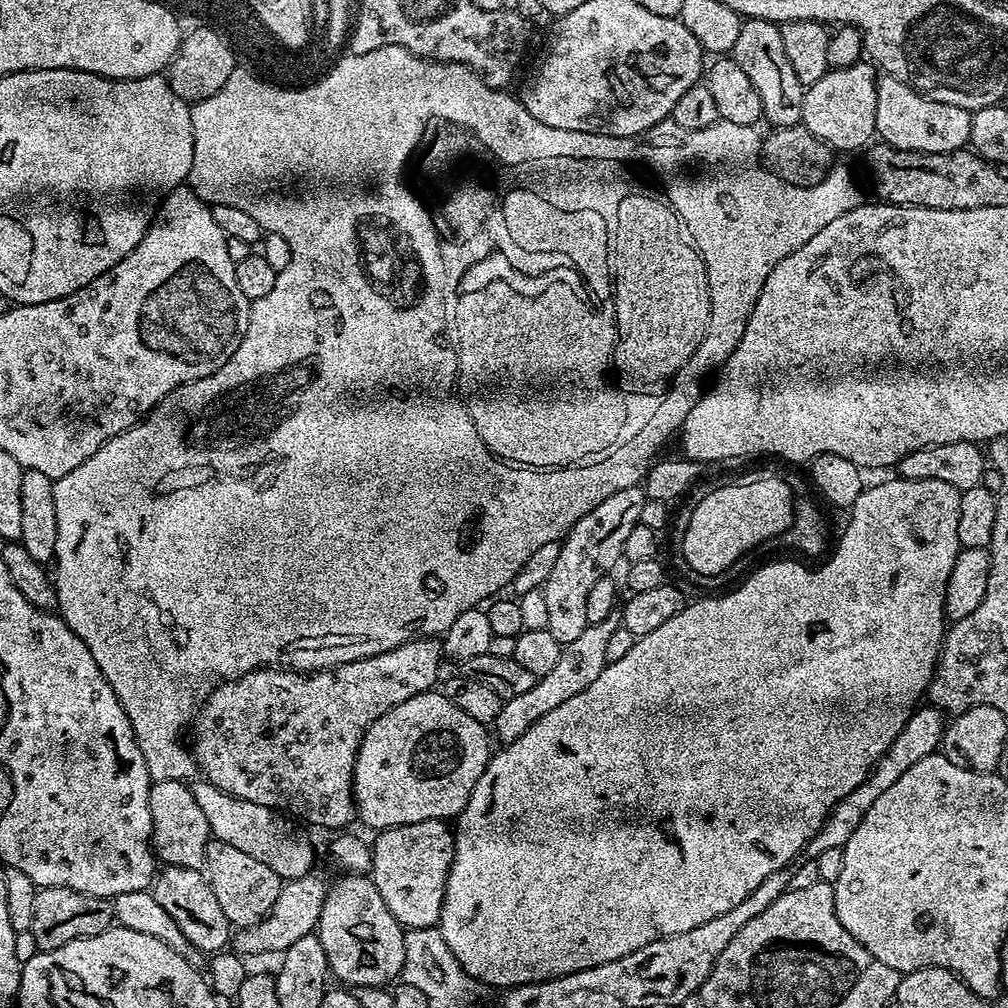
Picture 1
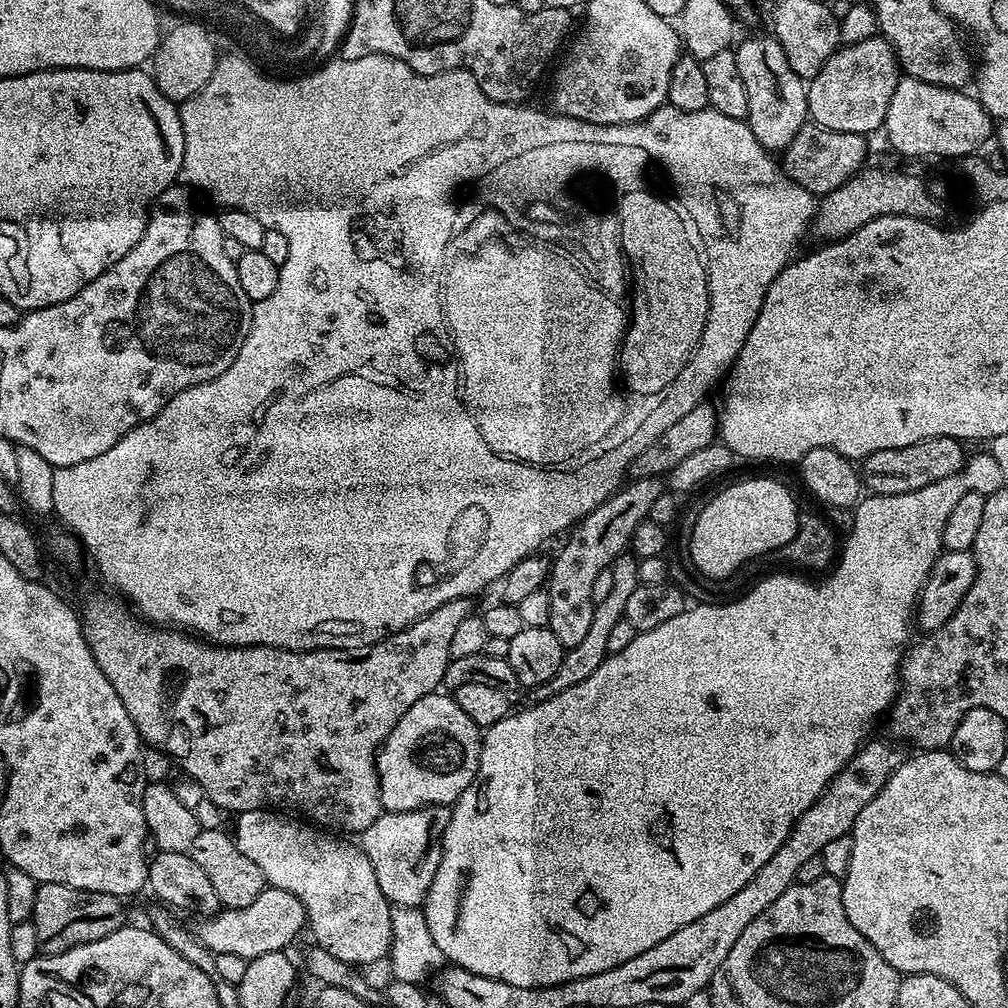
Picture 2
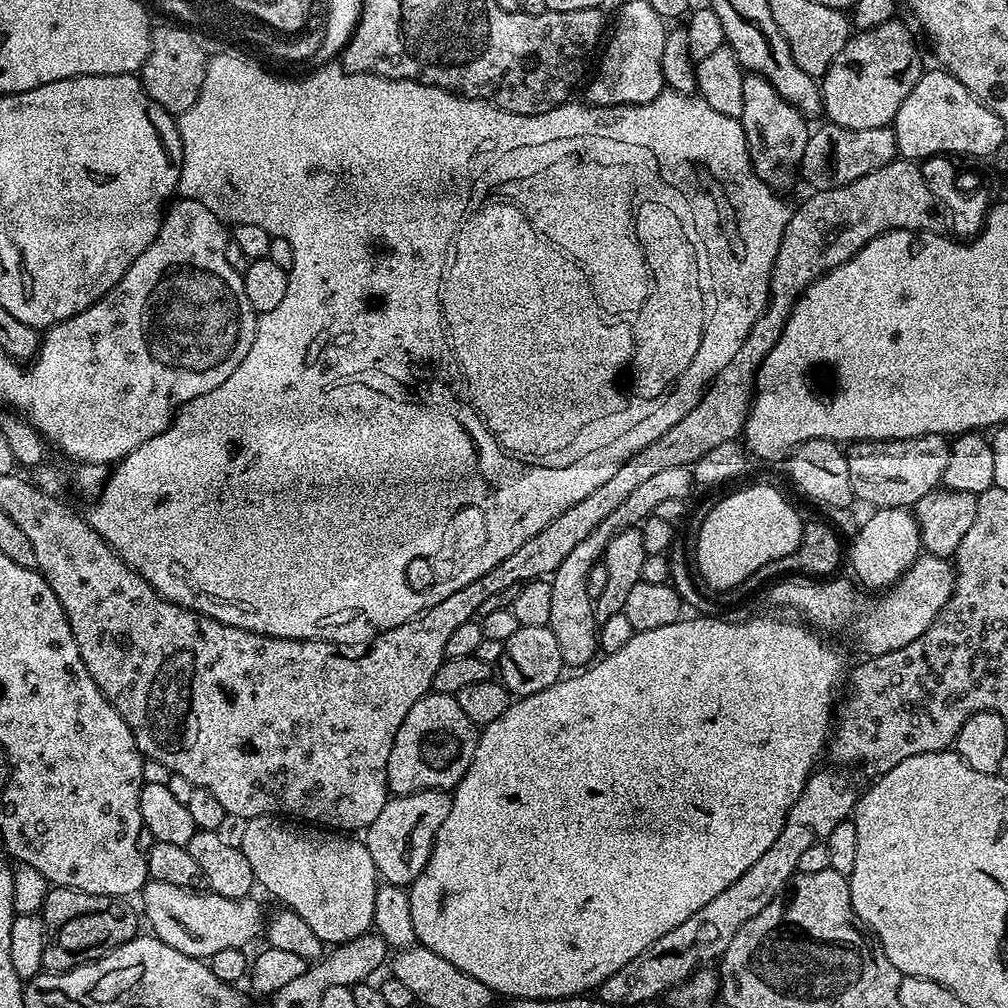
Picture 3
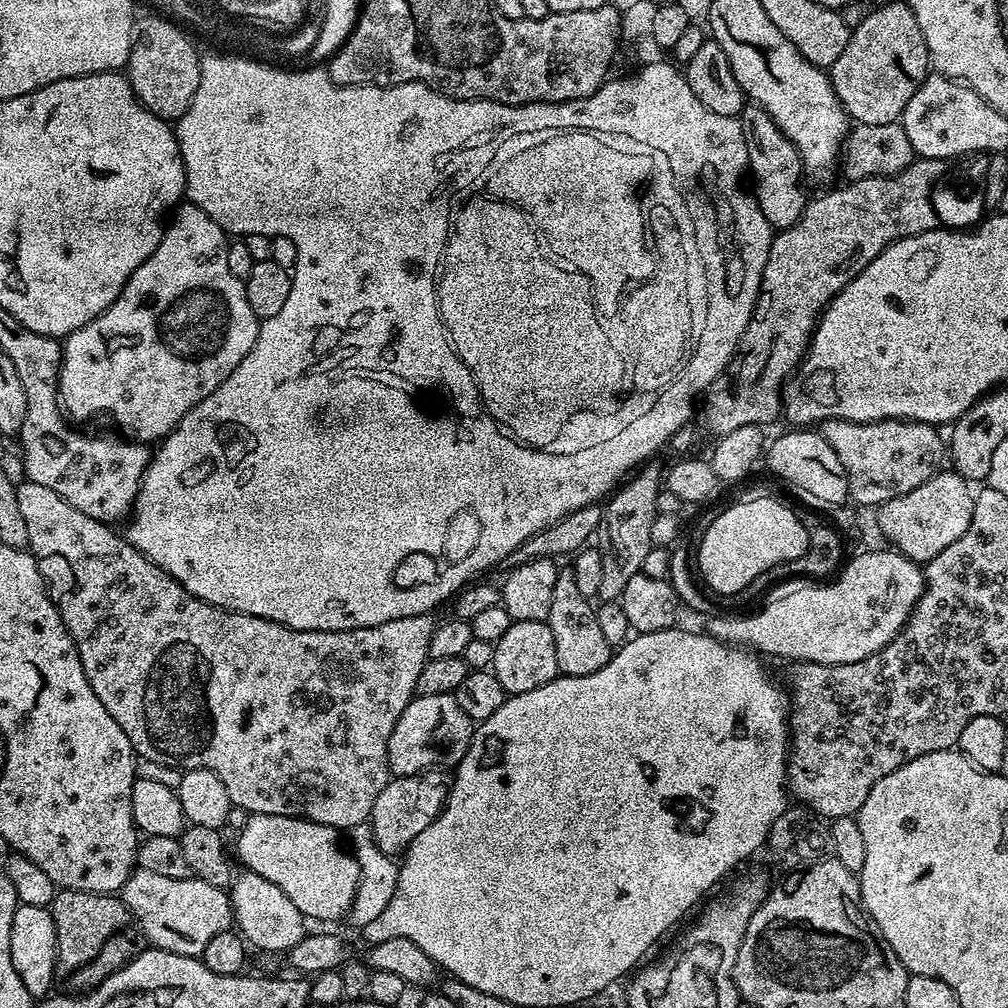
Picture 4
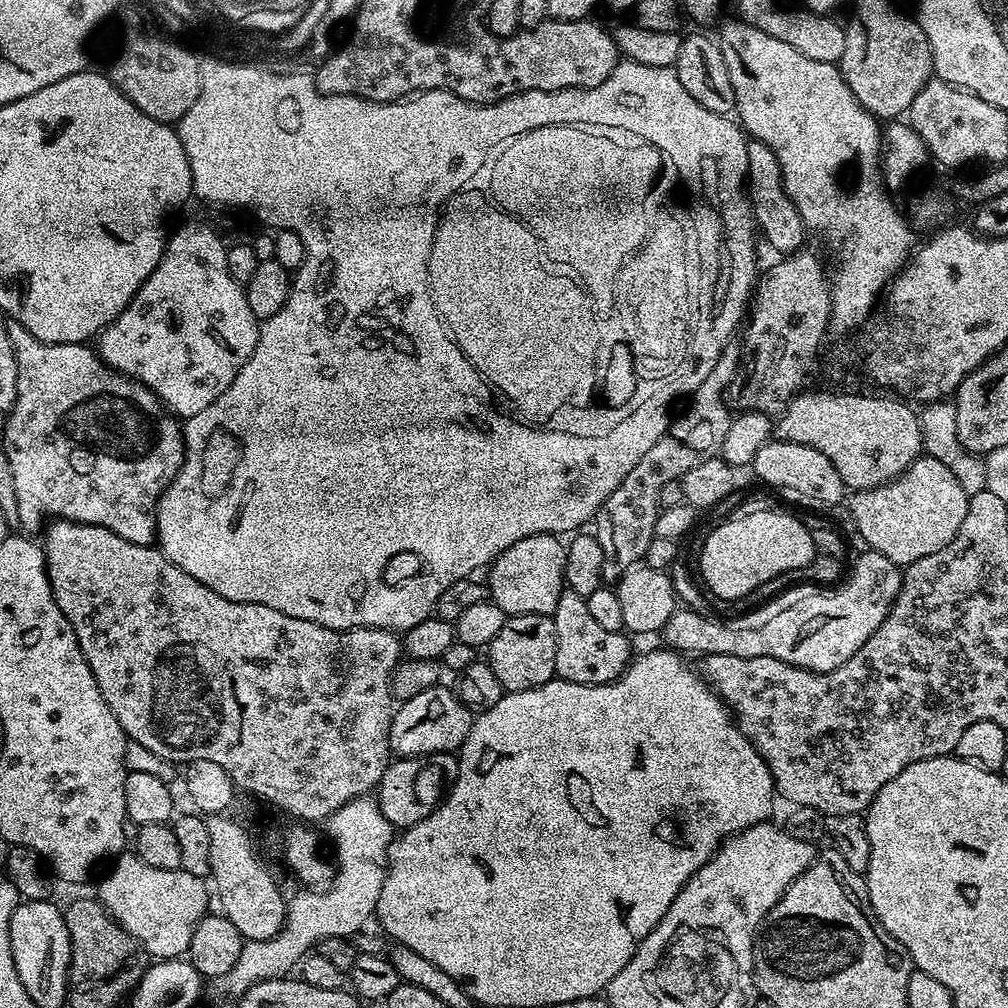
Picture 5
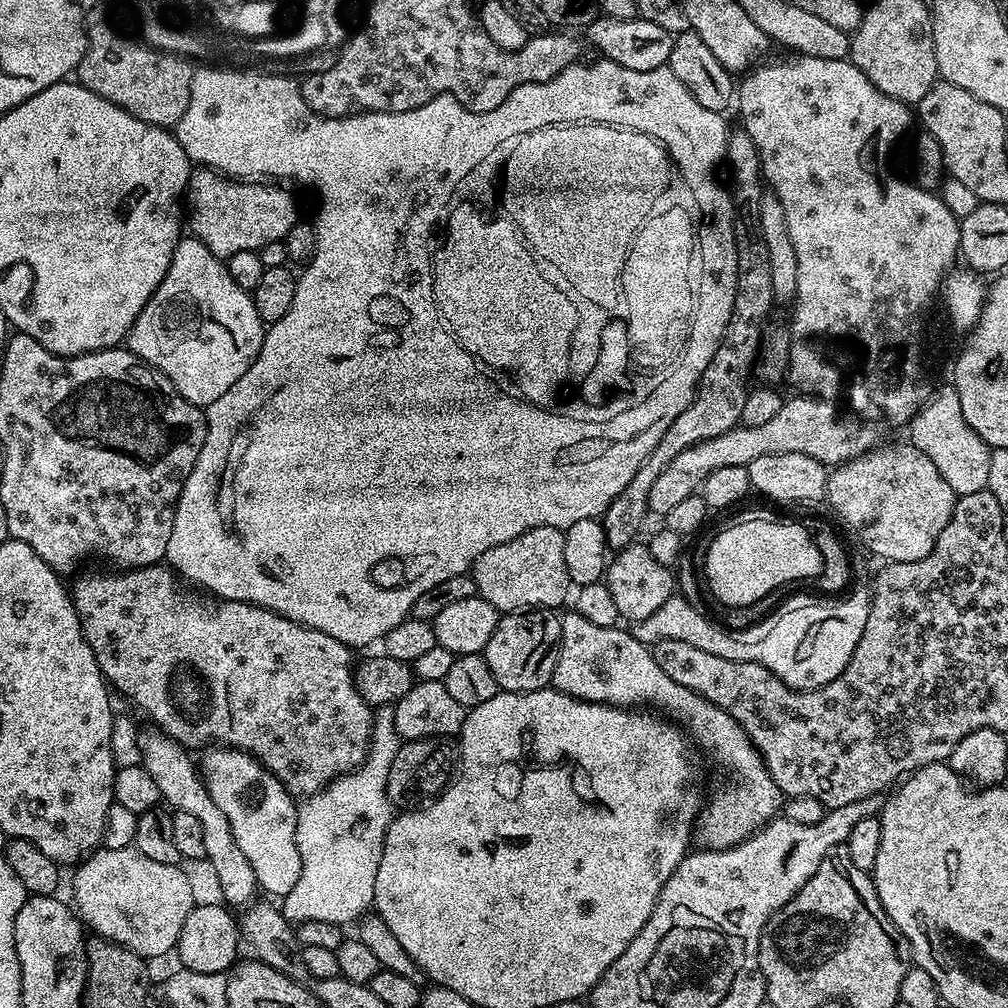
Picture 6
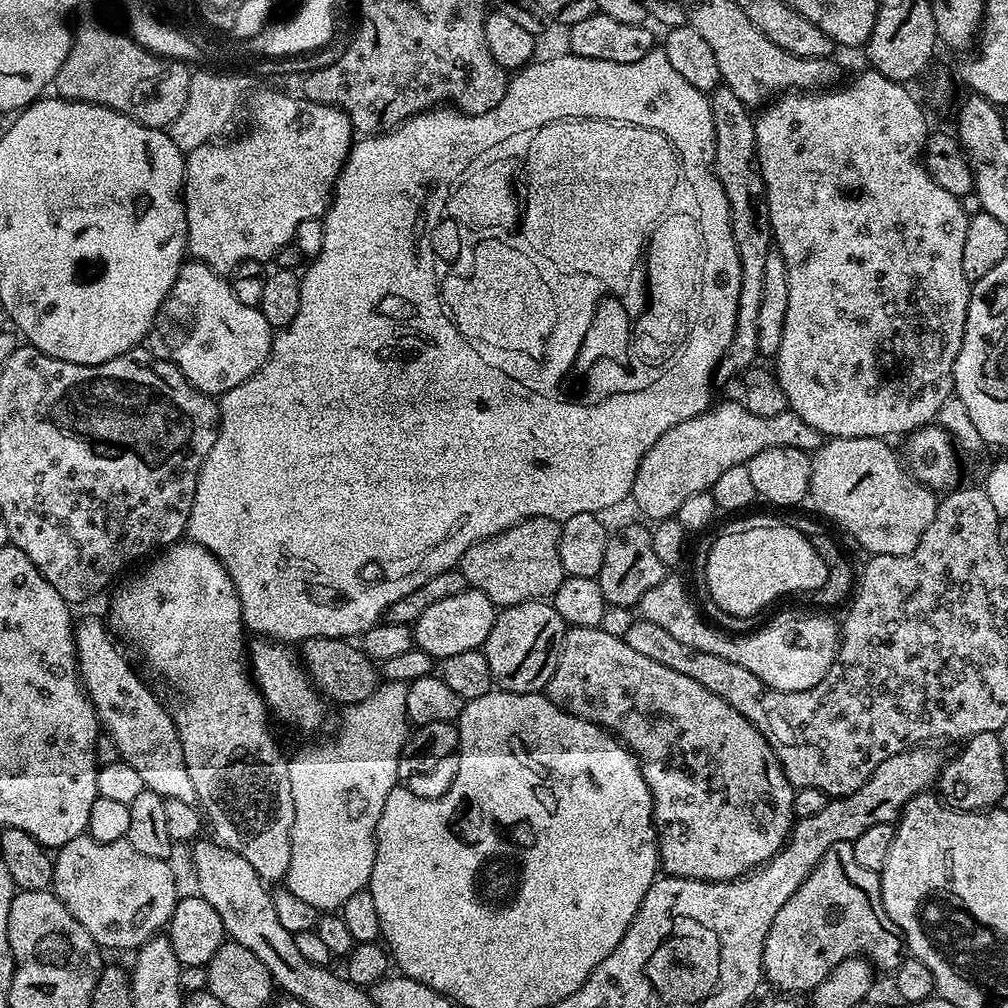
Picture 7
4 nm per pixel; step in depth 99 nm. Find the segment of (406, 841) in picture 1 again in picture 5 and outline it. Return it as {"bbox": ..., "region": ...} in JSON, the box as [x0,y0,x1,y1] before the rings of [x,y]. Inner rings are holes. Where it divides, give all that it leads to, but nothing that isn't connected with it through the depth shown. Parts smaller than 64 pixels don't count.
{"bbox":[374,754,458,830],"region":[[[441,754],[439,756],[406,756],[396,758],[388,765],[382,774],[380,783],[374,789],[374,799],[379,804],[386,822],[392,824],[393,829],[403,830],[422,822],[436,808],[439,808],[446,796],[446,789],[458,771],[458,760],[455,755]]]}

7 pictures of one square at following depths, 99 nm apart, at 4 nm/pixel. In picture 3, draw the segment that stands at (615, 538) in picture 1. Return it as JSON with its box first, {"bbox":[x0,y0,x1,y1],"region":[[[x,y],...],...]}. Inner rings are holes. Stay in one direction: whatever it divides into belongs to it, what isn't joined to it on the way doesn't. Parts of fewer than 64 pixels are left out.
{"bbox":[546,466,694,669],"region":[[[672,466],[670,470],[661,470],[658,474],[652,475],[647,482],[642,482],[642,486],[634,490],[634,494],[630,494],[630,498],[626,498],[626,502],[622,502],[622,506],[618,506],[618,510],[614,510],[614,514],[610,514],[593,530],[590,538],[583,540],[551,576],[550,622],[546,627],[554,634],[554,638],[558,638],[562,658],[569,669],[583,669],[591,665],[598,656],[598,617],[594,597],[588,589],[588,579],[592,567],[601,563],[607,544],[618,533],[643,524],[655,513],[657,506],[667,502],[669,498],[687,501],[692,488],[694,489],[694,472],[691,467]]]}

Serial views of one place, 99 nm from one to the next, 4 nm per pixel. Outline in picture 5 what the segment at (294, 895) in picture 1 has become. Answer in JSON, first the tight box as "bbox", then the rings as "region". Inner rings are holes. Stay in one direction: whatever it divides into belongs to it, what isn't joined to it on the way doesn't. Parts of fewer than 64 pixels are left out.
{"bbox":[98,854,209,960],"region":[[[135,854],[117,855],[114,863],[116,865],[100,880],[100,893],[98,893],[100,905],[112,915],[112,919],[119,922],[122,930],[126,930],[140,943],[149,957],[160,960],[183,957],[194,938],[198,922],[209,911],[209,885],[201,877],[190,874],[181,867],[174,870],[158,870],[154,866],[146,866],[146,862],[139,860]]]}

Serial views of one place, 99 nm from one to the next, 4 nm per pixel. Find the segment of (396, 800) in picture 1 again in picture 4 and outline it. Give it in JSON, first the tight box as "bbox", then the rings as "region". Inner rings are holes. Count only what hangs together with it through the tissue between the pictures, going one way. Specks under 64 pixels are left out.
{"bbox":[388,695,474,777],"region":[[[455,695],[416,696],[402,710],[402,718],[390,734],[388,770],[393,777],[417,776],[420,772],[452,770],[462,762],[472,741],[474,721],[458,706]]]}

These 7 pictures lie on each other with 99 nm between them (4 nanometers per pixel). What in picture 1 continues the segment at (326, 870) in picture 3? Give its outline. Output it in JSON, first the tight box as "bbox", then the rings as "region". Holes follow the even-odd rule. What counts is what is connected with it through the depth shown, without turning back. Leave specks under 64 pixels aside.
{"bbox":[190,778,405,988],"region":[[[203,778],[193,779],[190,787],[194,802],[202,806],[202,814],[206,814],[206,822],[210,822],[210,830],[215,839],[230,842],[230,846],[250,854],[250,858],[266,862],[266,866],[270,866],[270,870],[274,870],[274,874],[278,874],[284,882],[299,880],[301,876],[313,871],[312,863],[316,860],[316,852],[295,819],[274,808],[258,806],[258,802],[246,802],[242,798],[226,794]],[[344,874],[328,889],[315,935],[326,950],[333,977],[343,985],[358,988],[383,988],[391,985],[404,971],[405,929],[382,902],[371,875]]]}

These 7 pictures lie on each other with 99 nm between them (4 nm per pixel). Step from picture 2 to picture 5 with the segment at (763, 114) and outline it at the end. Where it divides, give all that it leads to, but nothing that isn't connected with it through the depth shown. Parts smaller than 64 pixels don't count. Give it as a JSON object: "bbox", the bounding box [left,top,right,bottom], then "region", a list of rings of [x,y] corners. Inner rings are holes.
{"bbox":[746,139,806,254],"region":[[[749,139],[748,153],[748,178],[746,191],[748,202],[752,205],[752,218],[758,229],[759,235],[773,248],[776,254],[791,254],[801,251],[805,247],[804,236],[806,229],[802,222],[802,216],[798,214],[798,206],[786,194],[786,186],[782,182],[782,166],[778,166],[778,158],[770,146],[766,146],[761,140]]]}

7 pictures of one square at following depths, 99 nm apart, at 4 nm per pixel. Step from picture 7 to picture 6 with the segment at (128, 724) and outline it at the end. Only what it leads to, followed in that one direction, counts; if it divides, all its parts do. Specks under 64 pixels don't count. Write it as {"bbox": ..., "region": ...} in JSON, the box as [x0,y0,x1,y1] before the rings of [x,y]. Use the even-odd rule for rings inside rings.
{"bbox":[139,731,258,906],"region":[[[151,731],[139,733],[140,758],[150,778],[154,778],[154,782],[158,785],[161,801],[169,809],[185,812],[193,818],[198,818],[198,822],[202,822],[206,841],[206,864],[212,867],[212,872],[216,875],[217,882],[220,883],[220,892],[224,895],[223,903],[228,906],[233,906],[232,904],[251,905],[258,896],[254,866],[250,866],[250,862],[246,862],[246,854],[238,850],[238,842],[234,842],[234,834],[230,834],[230,824],[226,814],[222,814],[222,810],[214,806],[208,789],[204,786],[201,773],[198,771],[197,761],[195,764],[188,757],[191,756],[189,749],[183,744],[172,740],[164,732]]]}

